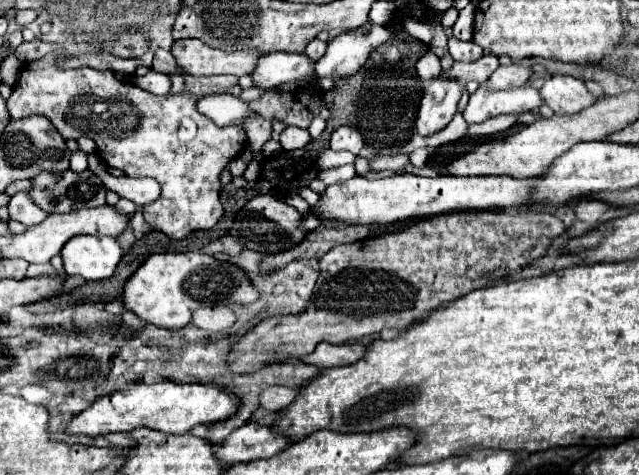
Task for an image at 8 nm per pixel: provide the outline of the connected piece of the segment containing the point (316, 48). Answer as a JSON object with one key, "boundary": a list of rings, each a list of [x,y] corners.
{"boundary":[[[312,39],[312,41],[306,45],[306,49],[304,49],[304,53],[310,55],[310,57],[314,57],[314,61],[318,61],[318,57],[322,57],[324,51],[326,51],[326,43],[320,41],[320,39]]]}

